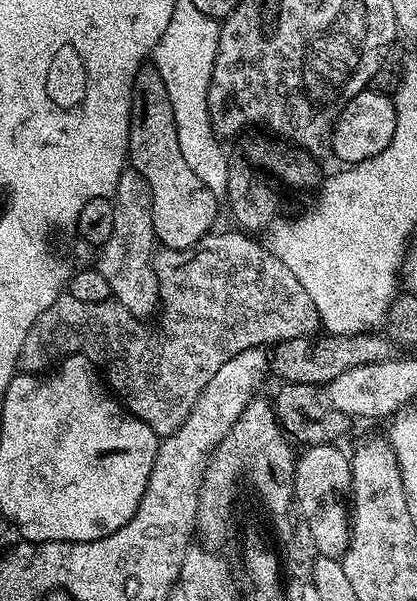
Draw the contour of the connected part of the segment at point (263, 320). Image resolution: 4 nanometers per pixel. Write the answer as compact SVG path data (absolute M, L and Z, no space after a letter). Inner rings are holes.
M240 229L220 230L203 235L186 249L160 247L152 256L160 286L160 331L151 331L145 320L135 319L121 303L112 299L87 303L65 293L56 298L54 305L50 305L34 325L30 325L26 341L22 341L17 368L24 373L40 373L51 359L84 355L102 372L111 394L119 399L128 414L136 415L150 425L157 437L173 435L182 421L186 421L210 377L214 377L230 357L238 357L238 353L251 347L312 337L321 330L320 314L314 309L314 301L310 301L310 293L302 289L298 277L294 277L294 273L290 273L290 269L286 269L263 242L255 243L251 234Z

